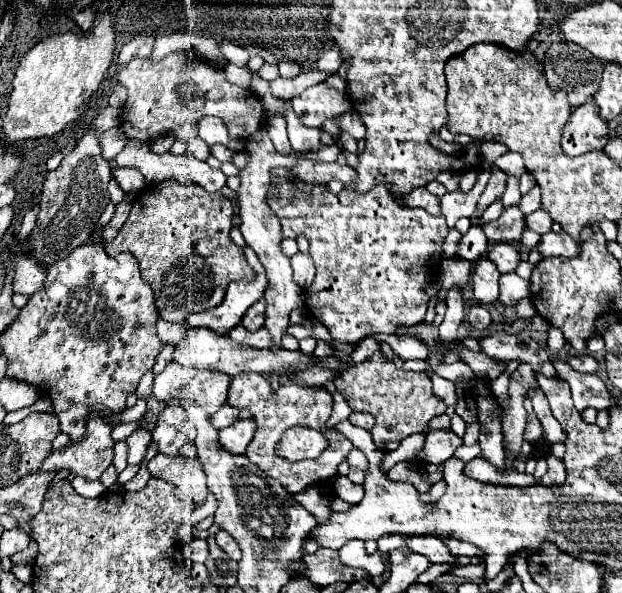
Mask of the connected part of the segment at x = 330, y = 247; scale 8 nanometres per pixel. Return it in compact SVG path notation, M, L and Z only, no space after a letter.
M273 178L267 204L281 220L283 238L303 234L309 240L309 254L317 274L311 288L305 290L305 306L329 330L333 340L359 342L371 334L395 334L399 326L413 326L425 320L427 294L423 288L435 278L439 252L449 232L445 216L433 216L423 208L403 210L383 184L373 186L365 194L351 188L333 194L323 184Z

